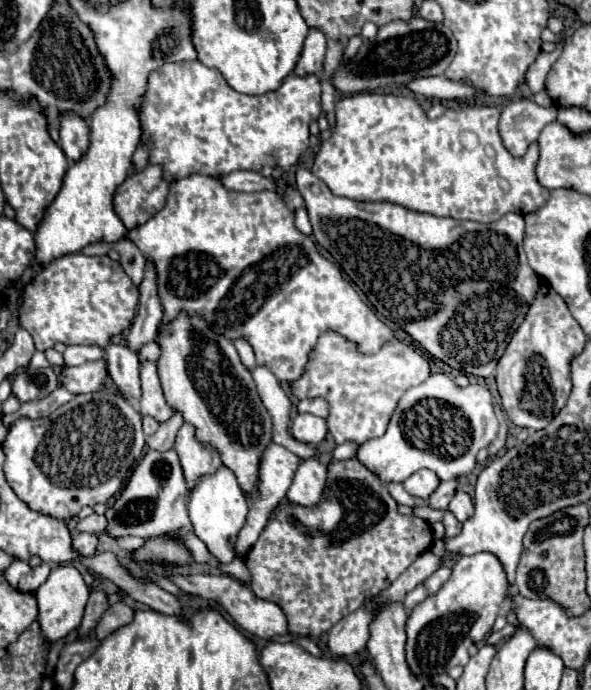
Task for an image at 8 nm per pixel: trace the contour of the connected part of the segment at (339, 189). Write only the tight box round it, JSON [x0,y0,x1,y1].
[312,92,550,222]

